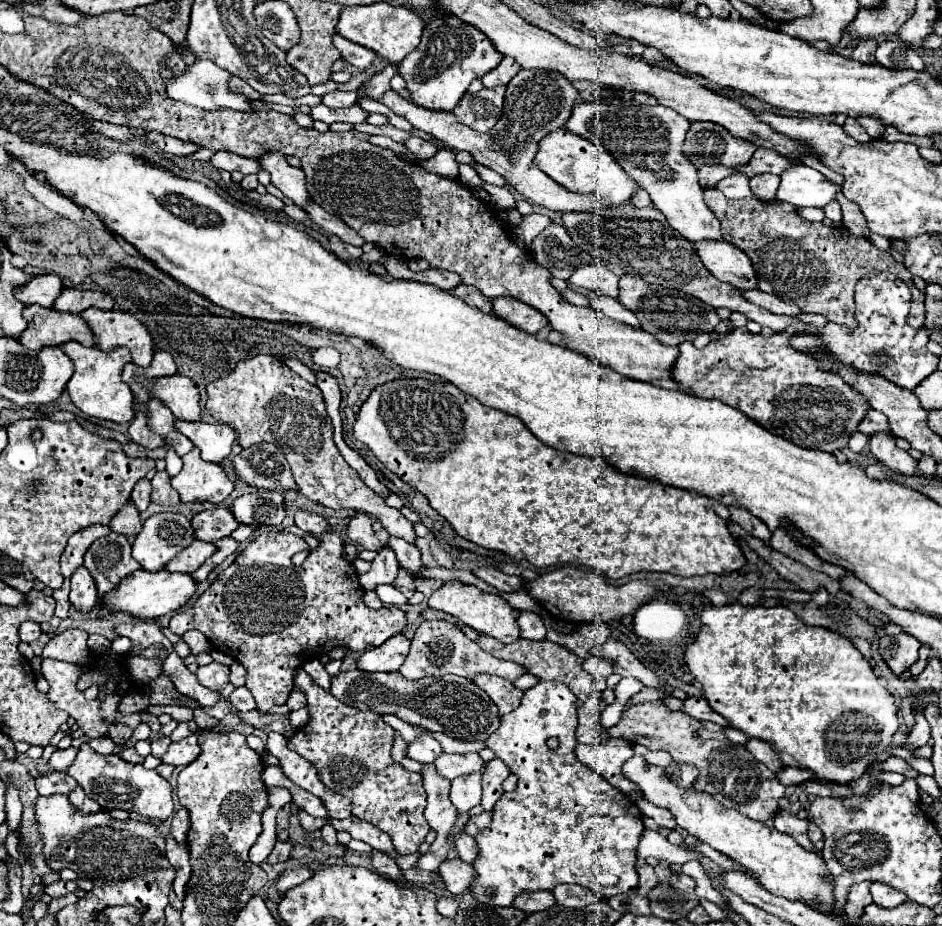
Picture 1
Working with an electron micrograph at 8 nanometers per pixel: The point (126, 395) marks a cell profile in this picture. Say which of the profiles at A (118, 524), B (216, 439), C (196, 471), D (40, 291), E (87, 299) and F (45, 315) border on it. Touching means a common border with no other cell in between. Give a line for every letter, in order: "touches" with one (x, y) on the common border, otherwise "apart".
A: apart
B: apart
C: apart
D: apart
E: apart
F: touches (79, 343)

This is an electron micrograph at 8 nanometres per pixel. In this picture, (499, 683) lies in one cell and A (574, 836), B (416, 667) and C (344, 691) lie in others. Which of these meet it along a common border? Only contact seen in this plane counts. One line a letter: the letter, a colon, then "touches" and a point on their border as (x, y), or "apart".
A: touches (515, 708)
B: touches (492, 674)
C: touches (487, 695)

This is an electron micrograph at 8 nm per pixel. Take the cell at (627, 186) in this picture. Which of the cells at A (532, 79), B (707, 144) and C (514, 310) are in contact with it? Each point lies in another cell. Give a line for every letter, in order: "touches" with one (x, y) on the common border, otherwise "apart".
A: touches (554, 179)
B: apart
C: apart

